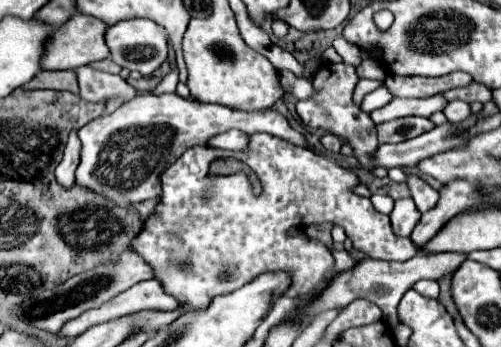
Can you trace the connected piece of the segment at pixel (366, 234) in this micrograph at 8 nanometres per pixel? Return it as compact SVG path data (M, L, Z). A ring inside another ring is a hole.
M267 133L252 135L250 151L242 153L214 147L192 147L184 151L178 157L178 161L162 173L162 201L156 205L154 215L146 221L144 229L132 245L134 251L152 265L152 269L156 271L156 279L164 285L164 289L180 301L184 313L190 309L208 307L216 295L230 293L266 271L288 271L292 275L292 285L284 295L295 298L308 293L326 278L334 265L334 257L320 241L288 237L286 231L290 227L332 222L344 228L354 248L364 251L372 259L402 262L417 253L417 247L414 247L414 243L408 237L402 239L392 235L389 216L377 212L370 198L358 197L352 193L354 185L358 185L358 177L352 169L344 169L324 155L316 155L310 149L292 145L280 137L272 137ZM222 157L238 159L244 165L248 165L260 179L264 191L260 195L254 195L246 173L234 173L226 177L210 175L210 163Z

